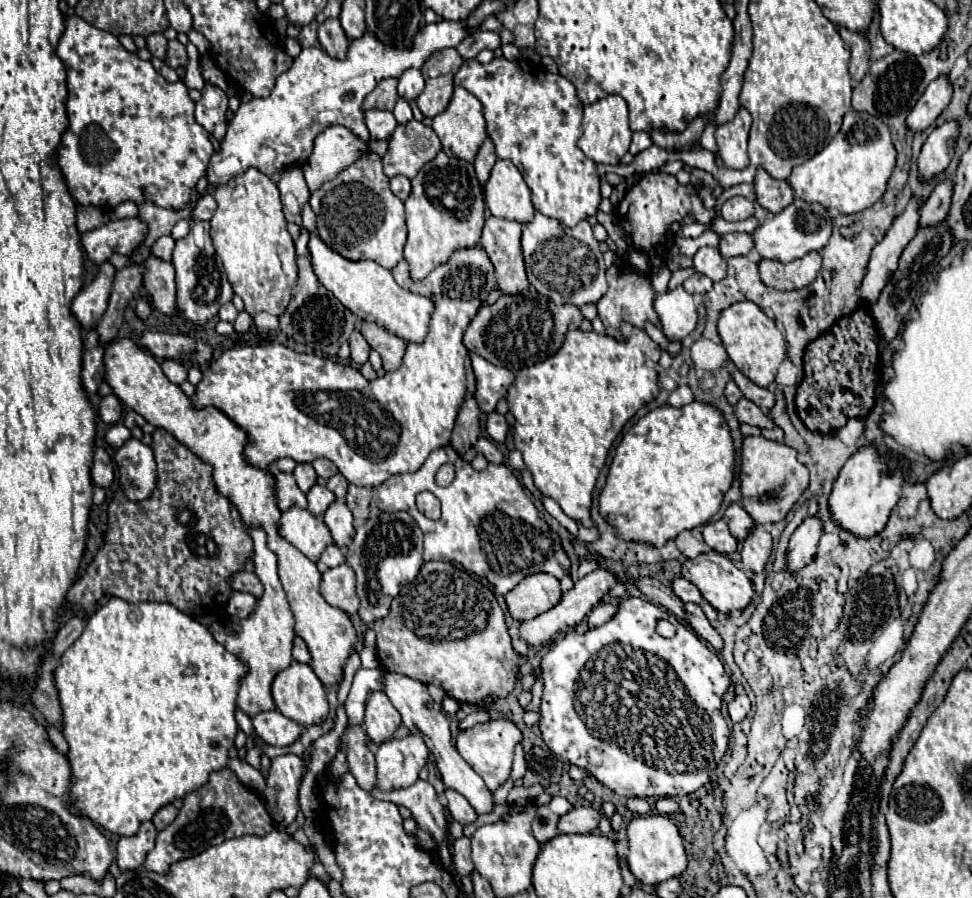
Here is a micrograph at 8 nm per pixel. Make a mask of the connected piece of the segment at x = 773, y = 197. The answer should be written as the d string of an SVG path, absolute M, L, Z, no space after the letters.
M758 167L756 171L754 191L756 191L756 201L770 213L780 213L780 209L788 207L794 201L794 193L788 181L778 181L770 177L762 167Z

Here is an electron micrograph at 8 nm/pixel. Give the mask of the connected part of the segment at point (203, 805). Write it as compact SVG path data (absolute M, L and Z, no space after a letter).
M224 767L220 771L214 771L206 785L184 797L184 807L180 809L176 821L158 833L156 847L148 853L144 865L150 871L166 873L168 865L180 859L194 857L208 847L244 835L264 837L266 833L270 833L270 829L274 829L274 825L260 795L250 791L228 767Z

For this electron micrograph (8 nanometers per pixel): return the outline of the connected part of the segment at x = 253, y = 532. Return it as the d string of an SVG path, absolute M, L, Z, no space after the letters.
M244 525L248 535L252 537L254 543L254 573L260 579L264 591L262 595L256 599L256 605L252 609L252 613L246 619L238 619L231 617L232 623L230 627L218 629L218 627L208 627L214 641L224 645L226 651L230 651L232 655L236 655L246 667L248 673L240 679L240 689L238 689L238 707L244 709L246 715L256 715L262 711L270 711L274 709L274 701L270 695L270 683L274 679L274 675L282 669L286 669L292 663L292 613L288 609L288 601L284 597L280 579L278 579L278 557L274 551L268 549L268 541L266 541L266 531L262 527L248 527Z

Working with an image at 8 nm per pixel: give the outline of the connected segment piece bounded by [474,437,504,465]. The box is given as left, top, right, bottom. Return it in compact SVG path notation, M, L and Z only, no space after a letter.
M480 437L478 441L476 441L476 445L474 445L474 449L476 449L476 453L482 453L490 463L494 463L494 465L500 465L502 463L502 453L498 451L498 447L490 441L490 439L486 439L486 437Z

